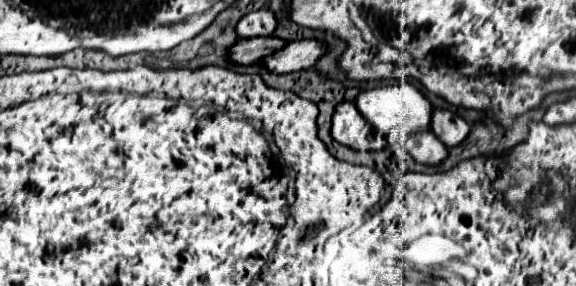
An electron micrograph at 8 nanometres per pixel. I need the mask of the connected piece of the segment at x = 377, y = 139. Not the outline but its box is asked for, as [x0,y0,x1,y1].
[331,101,387,151]

